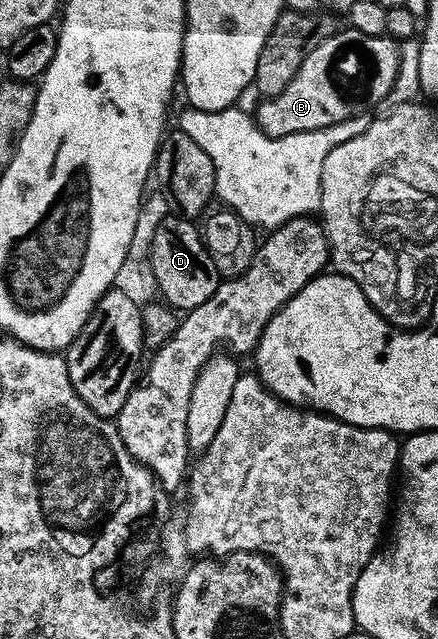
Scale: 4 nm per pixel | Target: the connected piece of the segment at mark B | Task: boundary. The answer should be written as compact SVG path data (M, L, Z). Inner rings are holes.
M352 27L347 33L338 33L335 37L323 36L310 54L300 63L300 71L280 91L280 95L259 100L256 124L269 137L283 137L316 131L324 127L332 127L341 121L349 121L352 110L346 106L346 97L342 94L342 56L346 49L355 49L358 53L367 53L374 57L374 66L370 69L370 97L374 101L385 102L392 91L392 83L396 83L398 74L399 42L388 36L369 37Z

